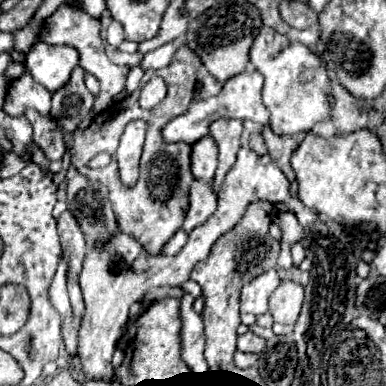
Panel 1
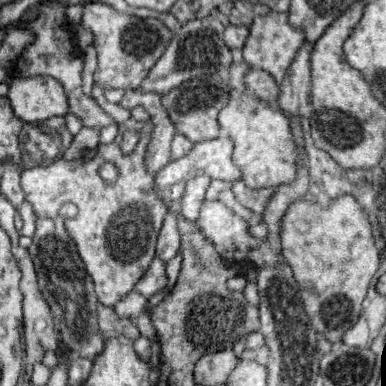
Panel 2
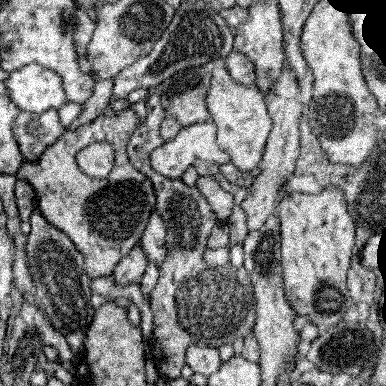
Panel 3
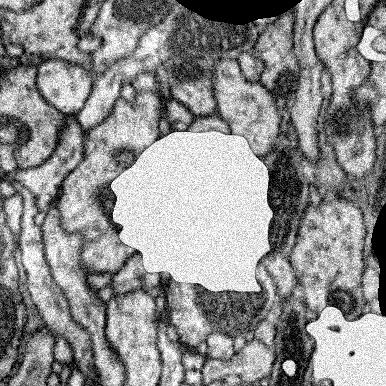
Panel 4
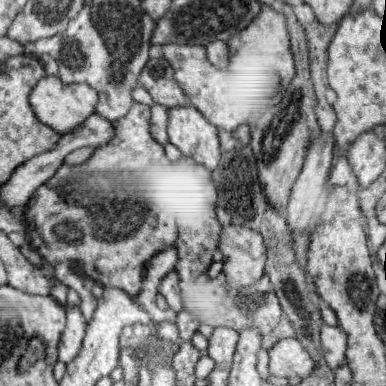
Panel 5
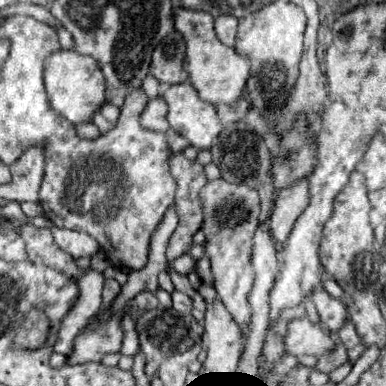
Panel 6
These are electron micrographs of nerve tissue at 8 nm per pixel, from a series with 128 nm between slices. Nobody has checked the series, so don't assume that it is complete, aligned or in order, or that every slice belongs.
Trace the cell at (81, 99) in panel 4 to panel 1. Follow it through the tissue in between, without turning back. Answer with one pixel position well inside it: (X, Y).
(50, 66)

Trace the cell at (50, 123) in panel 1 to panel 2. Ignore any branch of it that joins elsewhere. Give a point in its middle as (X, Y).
(11, 180)

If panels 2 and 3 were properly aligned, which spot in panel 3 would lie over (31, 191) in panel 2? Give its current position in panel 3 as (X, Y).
(21, 176)

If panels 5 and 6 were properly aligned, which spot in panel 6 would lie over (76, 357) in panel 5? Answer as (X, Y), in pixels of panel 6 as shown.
(73, 339)

